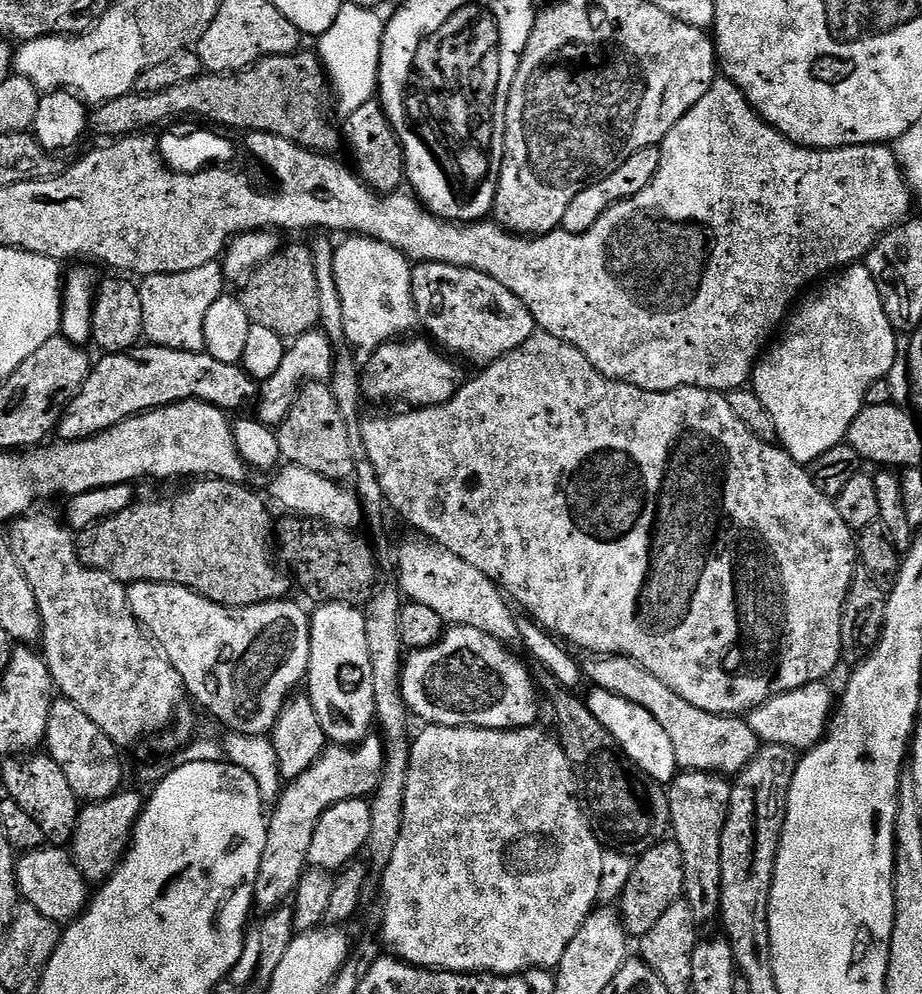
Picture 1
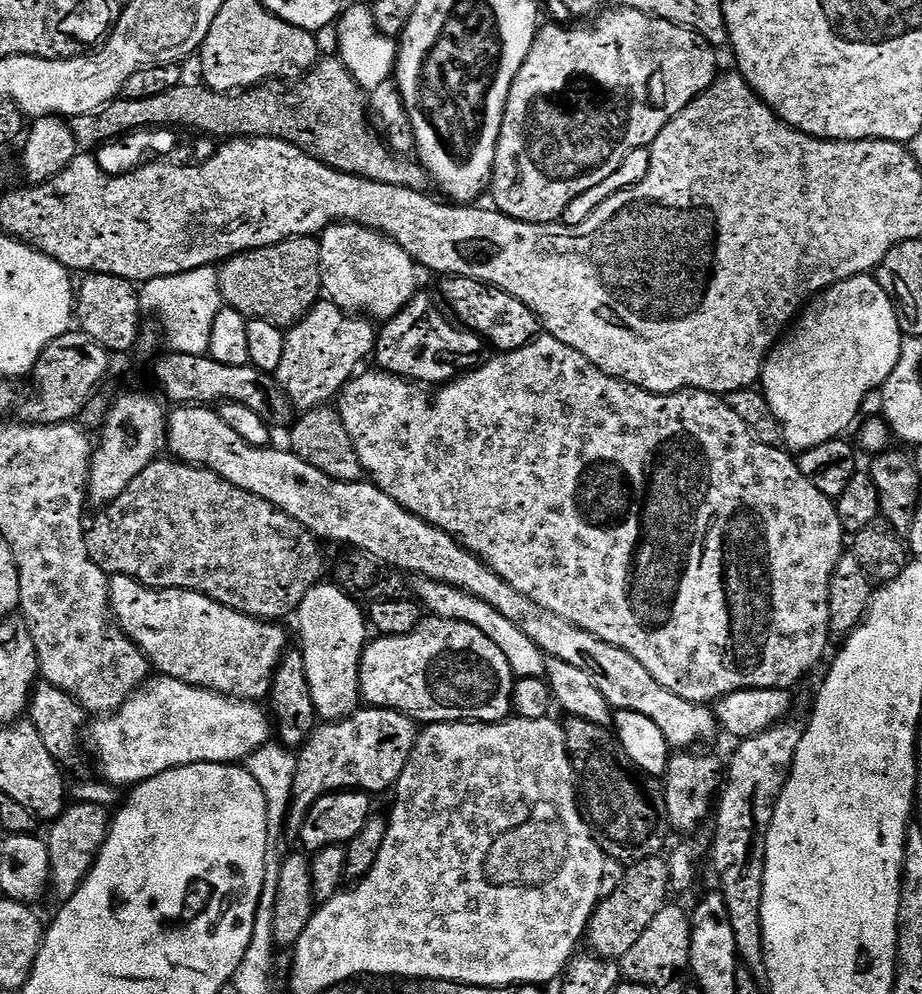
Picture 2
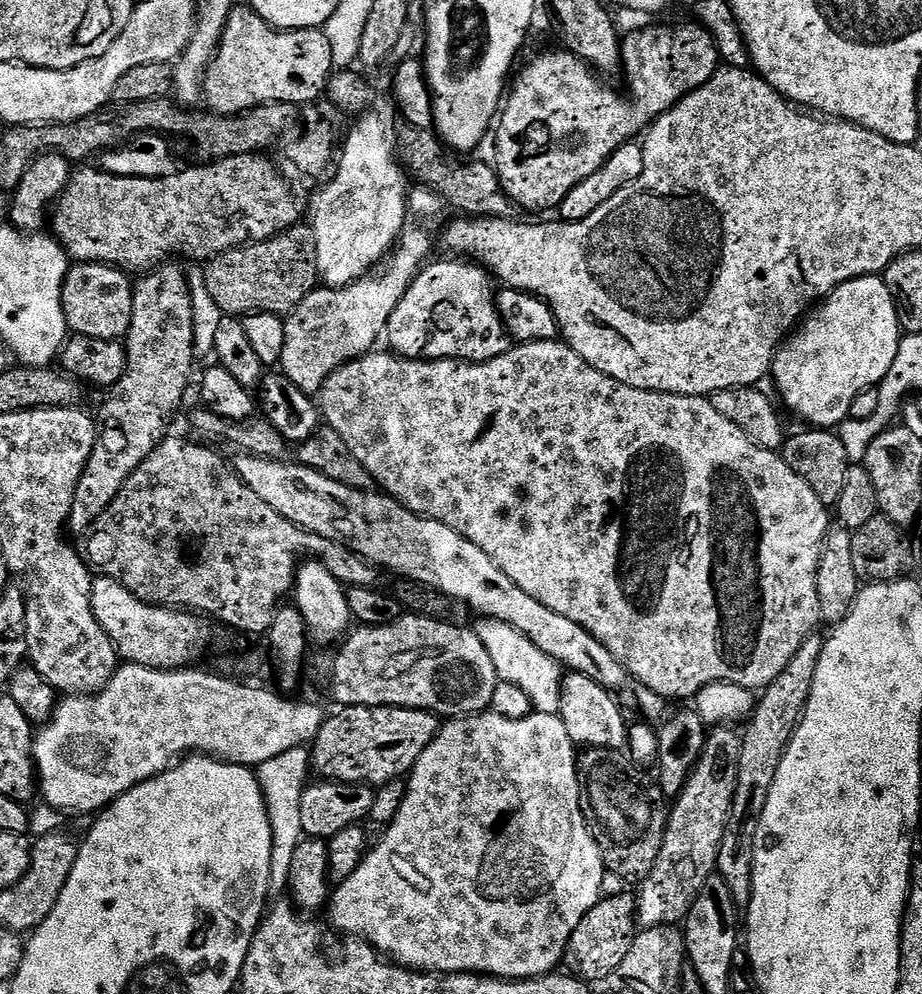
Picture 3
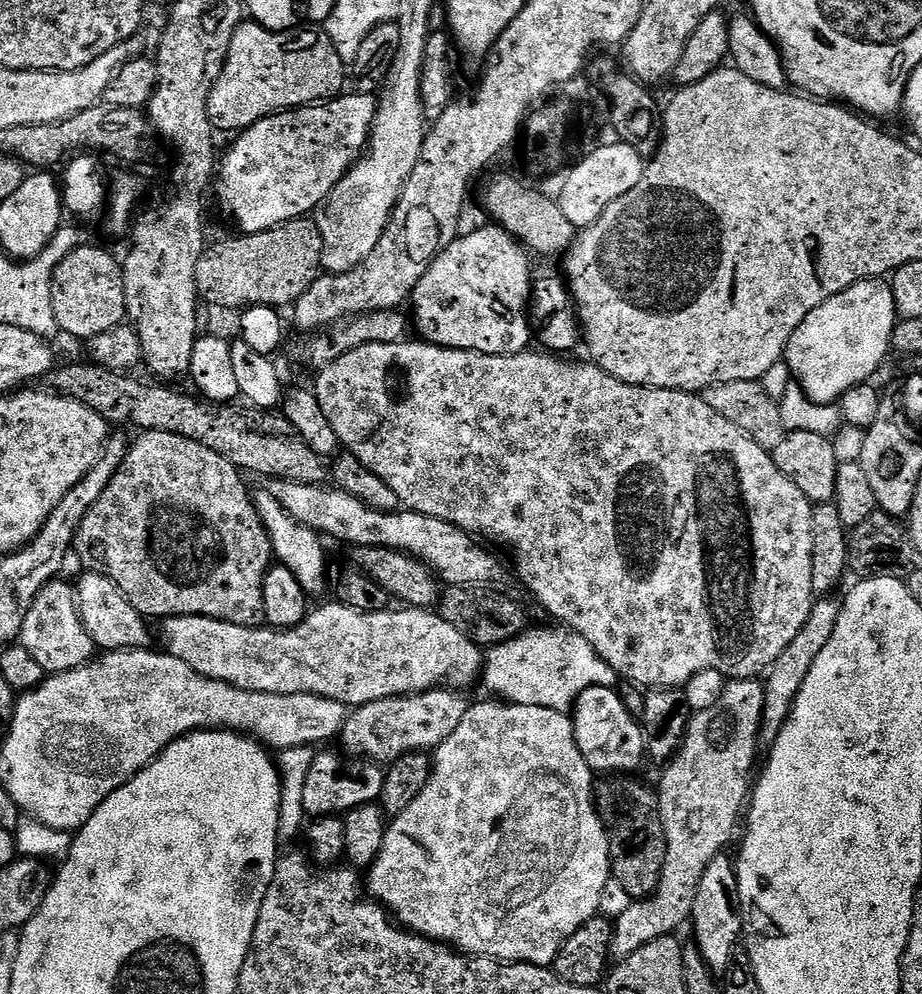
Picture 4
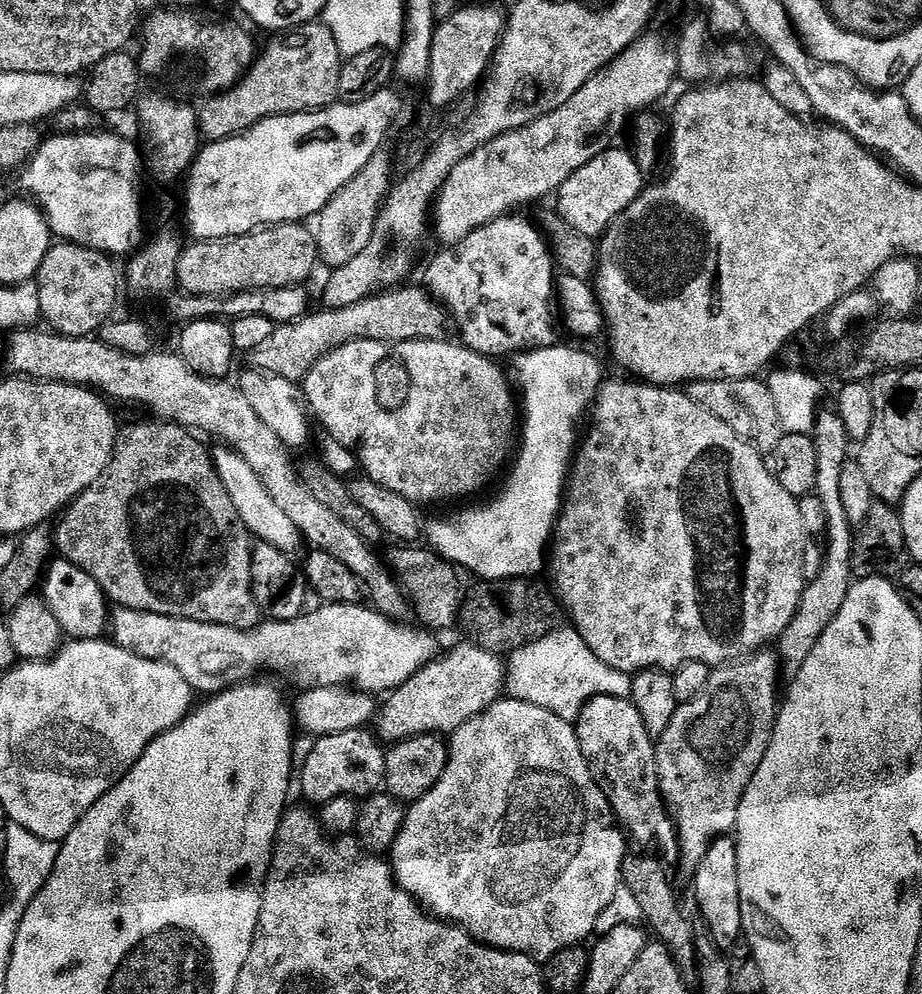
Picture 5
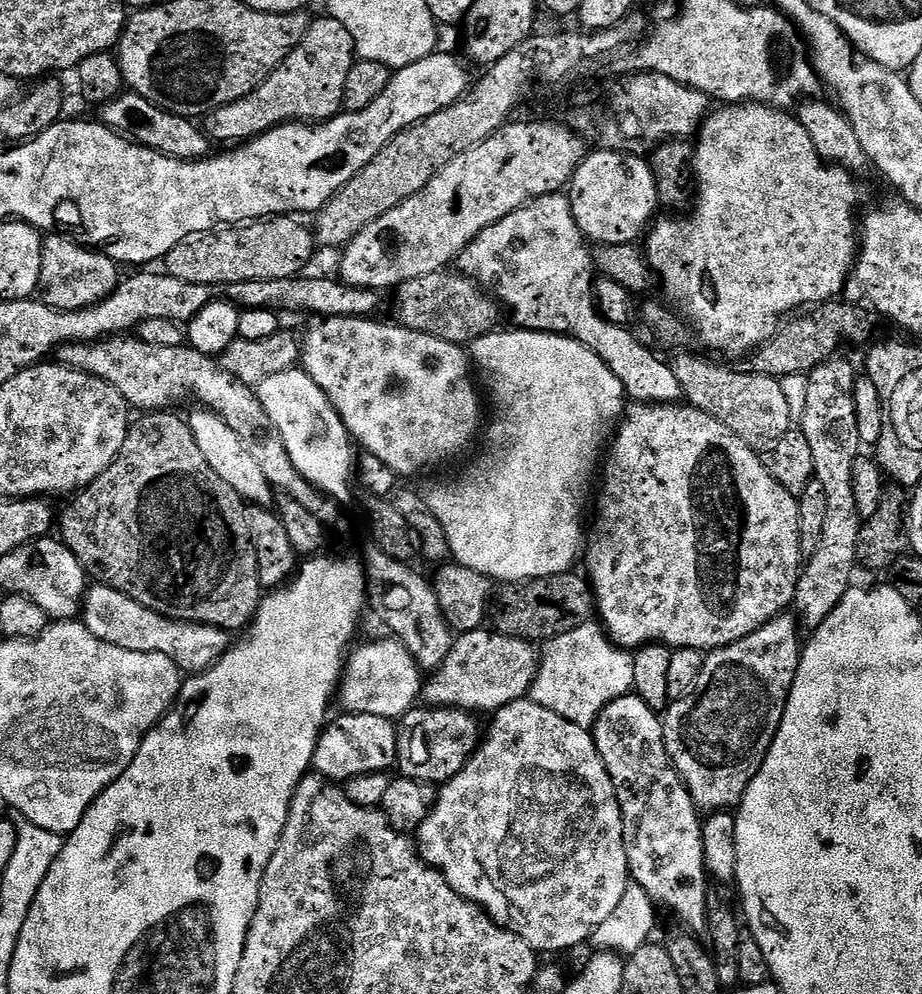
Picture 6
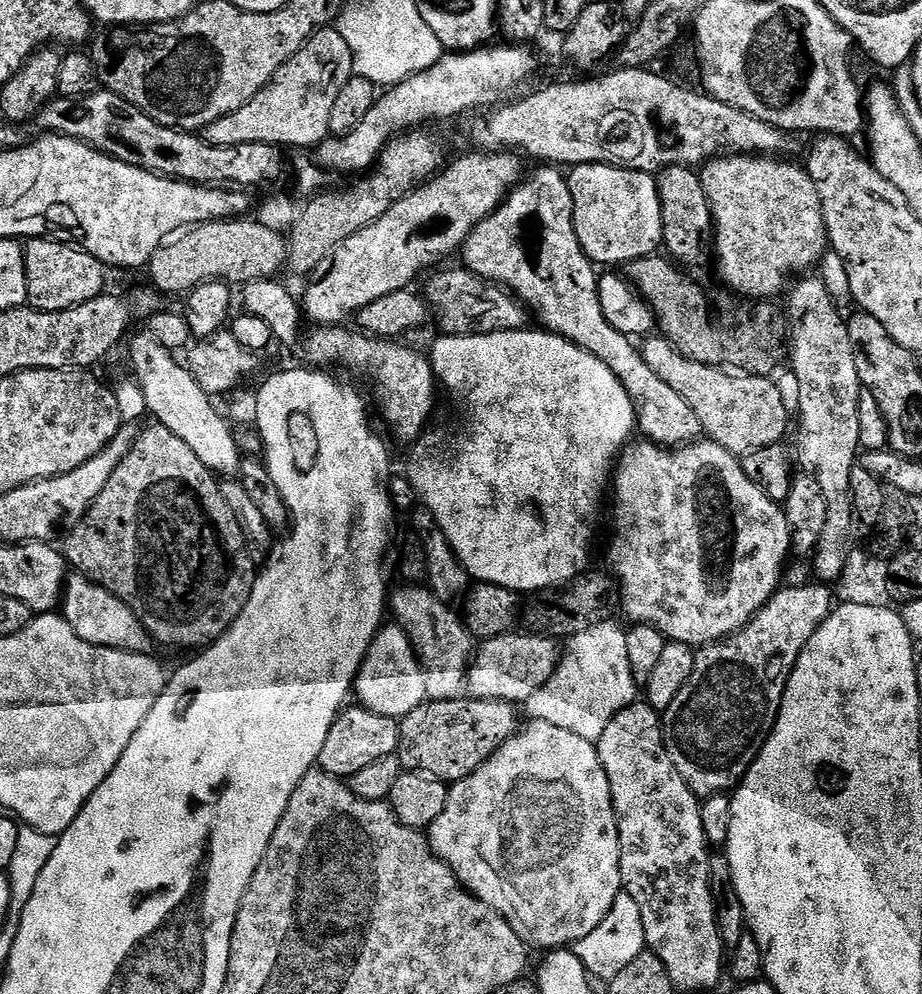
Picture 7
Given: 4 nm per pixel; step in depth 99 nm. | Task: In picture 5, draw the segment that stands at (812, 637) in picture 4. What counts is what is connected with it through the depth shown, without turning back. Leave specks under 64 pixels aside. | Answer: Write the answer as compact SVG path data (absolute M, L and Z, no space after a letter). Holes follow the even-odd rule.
M835 490L823 497L825 514L828 516L826 547L824 548L824 564L821 572L813 580L804 585L804 593L800 599L798 610L786 626L786 630L778 641L778 655L783 675L794 678L798 670L810 658L810 650L818 646L818 638L826 634L826 626L834 622L838 610L842 610L842 602L846 602L846 594L852 589L854 577L852 574L852 542L854 539L854 525L846 518L846 510L842 510L842 498Z

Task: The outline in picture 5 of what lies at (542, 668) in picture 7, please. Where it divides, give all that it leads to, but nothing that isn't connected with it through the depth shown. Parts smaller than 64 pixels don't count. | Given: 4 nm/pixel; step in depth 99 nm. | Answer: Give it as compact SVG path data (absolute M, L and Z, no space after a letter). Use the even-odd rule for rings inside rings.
M463 642L453 652L441 655L429 661L424 668L420 668L401 688L395 688L387 697L385 704L379 705L374 717L374 732L381 741L395 742L408 740L412 736L426 736L429 734L451 734L457 732L470 718L495 704L506 692L506 664L497 653L479 648L477 644Z

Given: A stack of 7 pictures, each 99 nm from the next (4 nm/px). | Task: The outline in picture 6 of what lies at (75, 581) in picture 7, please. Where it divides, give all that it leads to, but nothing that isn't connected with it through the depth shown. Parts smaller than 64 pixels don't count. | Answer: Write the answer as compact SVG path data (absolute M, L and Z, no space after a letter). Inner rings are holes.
M92 586L87 589L82 601L82 623L89 634L109 649L121 648L121 653L137 652L140 656L161 656L169 660L184 674L204 672L218 659L218 652L208 645L208 636L203 627L187 622L166 620L162 616L143 609L129 596L107 586Z

